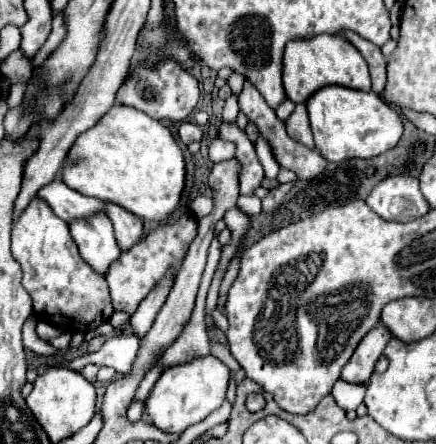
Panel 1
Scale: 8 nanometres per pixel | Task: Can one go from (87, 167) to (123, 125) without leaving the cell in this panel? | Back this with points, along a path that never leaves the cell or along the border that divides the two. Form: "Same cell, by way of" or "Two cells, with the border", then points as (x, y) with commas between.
Same cell, by way of (132, 147)

